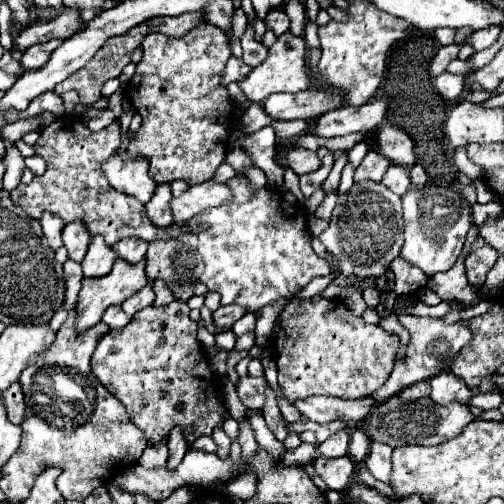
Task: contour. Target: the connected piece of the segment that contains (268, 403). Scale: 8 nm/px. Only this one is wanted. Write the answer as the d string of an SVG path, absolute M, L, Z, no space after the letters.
M268 383L265 396L266 399L262 414L269 429L279 441L283 442L288 435L288 429L286 427L286 422L280 413L279 407L277 406L276 396Z

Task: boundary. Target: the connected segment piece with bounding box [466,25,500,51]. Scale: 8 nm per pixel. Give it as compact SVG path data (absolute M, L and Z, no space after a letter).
M494 25L494 27L490 27L490 29L472 33L472 37L468 39L466 45L472 45L476 51L480 51L480 49L484 49L484 47L490 47L490 43L496 43L498 35L500 35L500 27Z

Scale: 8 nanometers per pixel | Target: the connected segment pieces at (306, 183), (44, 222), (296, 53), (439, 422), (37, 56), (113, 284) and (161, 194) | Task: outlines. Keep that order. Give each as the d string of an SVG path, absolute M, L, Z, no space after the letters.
M329 150L322 159L320 169L315 172L299 176L301 192L309 198L325 181L335 162L333 151Z
M44 213L42 219L40 219L40 225L42 225L42 231L44 231L44 237L46 237L48 245L52 249L62 247L62 227L66 225L64 219L56 217L54 213Z
M290 31L280 35L276 43L268 49L268 57L264 59L262 65L258 65L246 79L238 83L248 97L248 101L260 103L272 93L296 93L302 89L308 89L310 83L310 71L306 65L306 41L304 37L296 37Z
M398 395L390 397L388 401L376 405L370 413L370 427L368 435L374 441L386 443L390 447L402 447L402 445L440 445L456 435L462 433L462 429L474 419L468 405L452 403L452 405L436 405L430 401L430 397L418 399L418 401L402 401Z
M52 39L48 43L40 43L40 45L34 45L30 49L24 51L22 59L20 59L20 65L24 67L24 71L30 71L30 69L40 69L46 65L48 57L52 55L52 51L62 43L62 39Z
M114 261L114 267L108 275L104 277L96 277L96 279L82 279L82 291L78 297L78 331L84 331L92 325L96 325L102 317L102 313L110 307L110 305L120 305L124 303L128 297L132 297L132 293L138 293L144 285L148 283L146 277L146 261L140 261L140 265L128 265L128 261Z
M170 183L158 185L154 191L154 197L146 203L146 213L150 217L150 221L156 227L168 227L174 223L172 217L172 209L170 209L170 201L172 201L172 193L170 193Z

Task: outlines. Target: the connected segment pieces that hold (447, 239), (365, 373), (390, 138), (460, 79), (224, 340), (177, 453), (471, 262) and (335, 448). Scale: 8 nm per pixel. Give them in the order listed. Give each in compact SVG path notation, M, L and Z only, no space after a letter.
M426 185L424 189L412 187L406 195L402 195L402 207L406 227L400 257L410 265L422 269L426 277L448 271L460 257L466 235L472 227L470 203L466 197L454 189L438 185Z
M314 297L310 301L292 299L290 305L276 319L276 365L278 385L288 401L302 401L312 395L334 395L342 399L358 399L372 395L390 375L396 353L400 349L400 337L384 331L378 325L368 325L364 319L352 315L352 311L340 301L326 301Z
M382 125L378 131L378 147L380 153L390 159L396 165L404 165L404 167L412 167L416 163L416 155L414 155L414 145L412 139L392 127L392 125Z
M442 73L436 77L436 87L438 93L446 99L458 99L464 91L464 75L454 75L454 73Z
M232 330L221 332L214 335L217 341L217 347L224 348L226 351L234 349L237 336Z
M178 427L172 429L168 449L170 449L170 455L168 455L168 469L176 469L176 467L180 465L180 461L184 459L184 453L186 453L186 449L188 449L186 439L182 437L182 431L180 431Z
M476 239L470 247L470 253L466 255L466 277L468 283L476 289L480 289L484 285L486 273L494 267L498 259L498 251L492 249L484 239Z
M348 429L334 433L332 437L328 437L328 441L320 443L320 453L322 457L344 457L348 455L348 445L350 445L350 433Z

